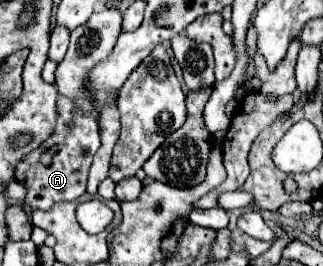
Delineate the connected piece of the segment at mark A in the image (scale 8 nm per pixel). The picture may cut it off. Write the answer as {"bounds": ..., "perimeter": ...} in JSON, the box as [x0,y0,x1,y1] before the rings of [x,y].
{"bounds":[16,97,100,209],"perimeter":[[[58,97],[58,123],[54,135],[36,151],[24,157],[16,169],[16,179],[28,189],[26,205],[30,209],[50,209],[56,201],[78,199],[86,191],[86,179],[92,157],[100,149],[100,129],[94,115],[84,115],[76,103]]]}

